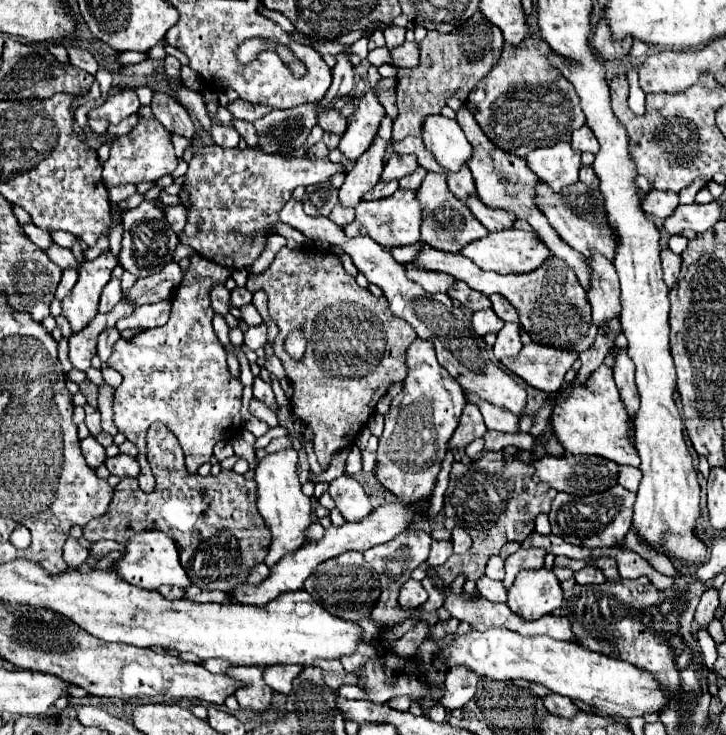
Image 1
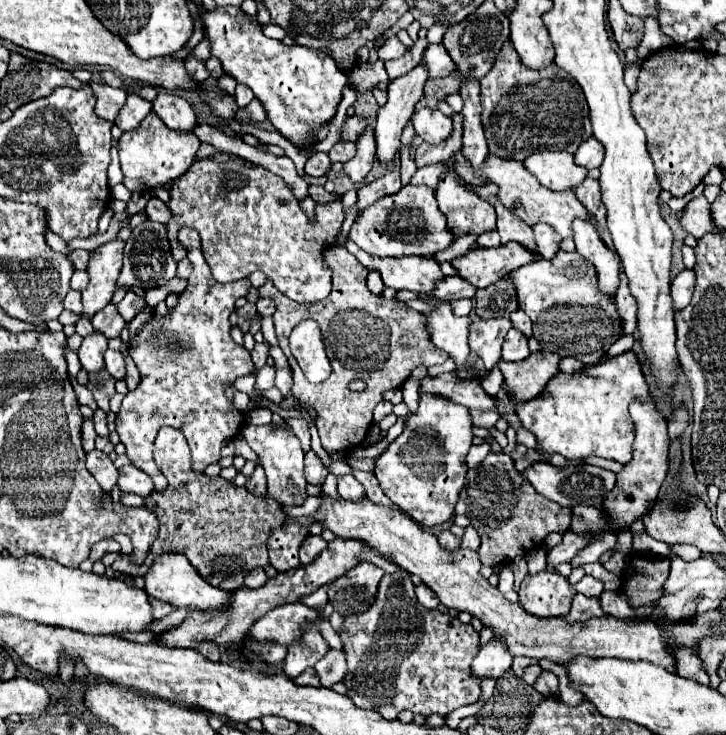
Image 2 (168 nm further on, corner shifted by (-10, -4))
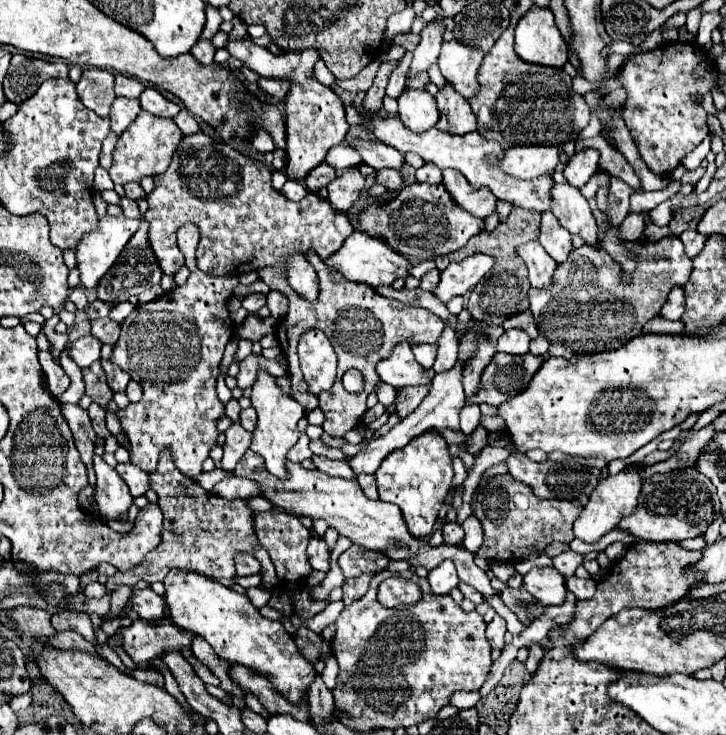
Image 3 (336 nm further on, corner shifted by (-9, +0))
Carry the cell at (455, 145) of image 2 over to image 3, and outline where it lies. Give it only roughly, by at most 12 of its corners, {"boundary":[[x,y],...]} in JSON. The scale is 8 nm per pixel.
{"boundary":[[452,85],[440,89],[436,127],[452,135],[476,131],[476,115]]}

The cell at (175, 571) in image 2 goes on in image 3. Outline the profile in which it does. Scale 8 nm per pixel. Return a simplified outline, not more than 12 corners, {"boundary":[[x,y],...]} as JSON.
{"boundary":[[168,571],[170,619],[292,701],[316,675],[282,623],[196,571]]}

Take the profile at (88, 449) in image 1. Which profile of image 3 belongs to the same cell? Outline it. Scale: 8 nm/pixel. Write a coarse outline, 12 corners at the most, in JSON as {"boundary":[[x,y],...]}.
{"boundary":[[100,455],[92,467],[98,511],[116,519],[132,505],[124,479]]}

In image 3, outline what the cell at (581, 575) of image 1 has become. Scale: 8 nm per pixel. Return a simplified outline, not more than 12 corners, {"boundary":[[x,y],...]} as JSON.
{"boundary":[[570,577],[568,591],[578,599],[594,597],[596,581]]}

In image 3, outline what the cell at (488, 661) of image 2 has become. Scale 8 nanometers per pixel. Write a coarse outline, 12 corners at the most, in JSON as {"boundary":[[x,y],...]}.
{"boundary":[[496,615],[486,629],[492,649],[504,649],[506,621]]}

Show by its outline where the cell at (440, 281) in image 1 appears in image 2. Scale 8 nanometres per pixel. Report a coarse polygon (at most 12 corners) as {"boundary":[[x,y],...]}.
{"boundary":[[353,241],[349,253],[385,287],[427,293],[443,279],[435,259],[375,257]]}

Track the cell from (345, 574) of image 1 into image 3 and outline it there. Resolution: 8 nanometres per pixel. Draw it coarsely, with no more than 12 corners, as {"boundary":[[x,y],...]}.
{"boundary":[[372,573],[346,579],[342,585],[342,601],[352,601],[366,595]]}

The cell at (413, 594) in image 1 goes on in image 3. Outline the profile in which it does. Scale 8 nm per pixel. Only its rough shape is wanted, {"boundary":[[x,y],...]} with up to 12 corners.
{"boundary":[[444,561],[428,573],[434,595],[448,595],[458,585],[454,563]]}

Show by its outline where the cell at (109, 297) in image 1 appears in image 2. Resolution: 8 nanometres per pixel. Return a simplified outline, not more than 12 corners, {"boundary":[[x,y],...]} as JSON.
{"boundary":[[115,305],[93,315],[91,325],[107,339],[119,337],[125,319]]}

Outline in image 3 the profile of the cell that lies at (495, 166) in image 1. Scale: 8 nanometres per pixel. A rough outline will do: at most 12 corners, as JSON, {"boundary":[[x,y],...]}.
{"boundary":[[444,41],[438,67],[464,99],[480,91],[484,53]]}

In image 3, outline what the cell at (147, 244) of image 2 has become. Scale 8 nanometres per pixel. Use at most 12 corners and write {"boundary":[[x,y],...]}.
{"boundary":[[148,223],[102,277],[100,301],[122,303],[160,285]]}

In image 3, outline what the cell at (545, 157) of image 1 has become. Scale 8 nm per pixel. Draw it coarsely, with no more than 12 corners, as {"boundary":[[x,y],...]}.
{"boundary":[[510,147],[502,171],[536,179],[560,165],[558,147]]}

